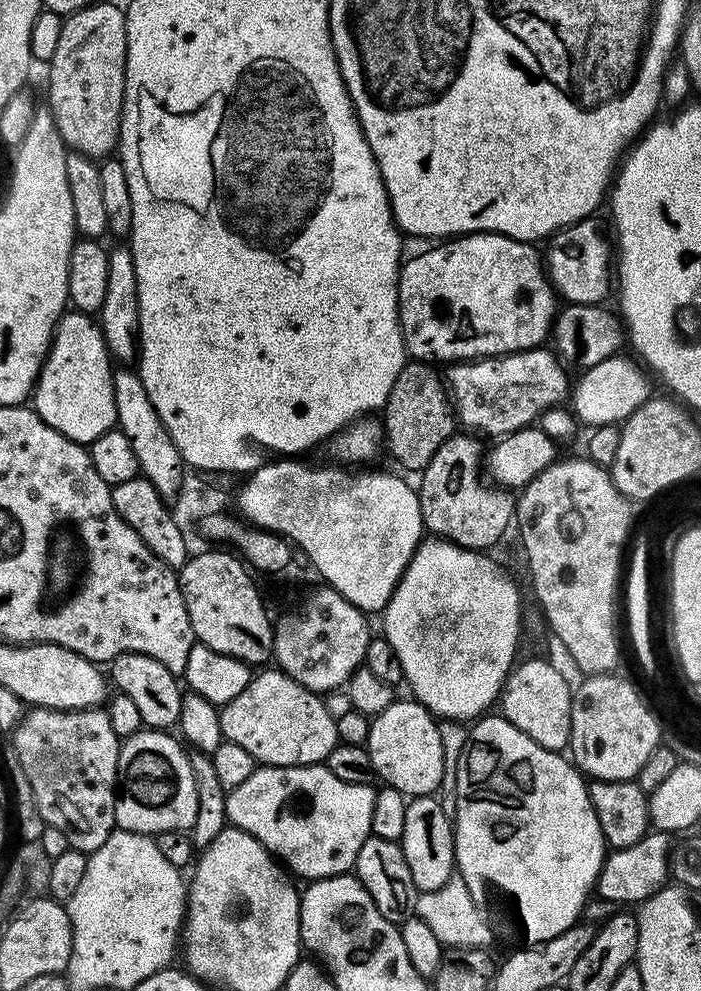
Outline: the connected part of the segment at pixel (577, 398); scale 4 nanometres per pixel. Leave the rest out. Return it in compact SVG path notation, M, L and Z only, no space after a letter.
M617 354L606 358L606 362L598 362L598 366L583 369L577 375L580 376L577 380L575 377L570 388L570 412L581 425L588 424L592 428L607 424L623 425L630 418L630 414L634 414L634 410L653 399L653 381L649 373L631 355L624 355Z

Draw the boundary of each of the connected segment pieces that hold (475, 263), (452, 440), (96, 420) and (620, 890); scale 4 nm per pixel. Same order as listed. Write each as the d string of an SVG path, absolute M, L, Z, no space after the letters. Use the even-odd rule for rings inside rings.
M470 232L463 236L449 239L447 243L439 243L430 250L426 250L401 265L399 274L399 326L403 335L404 348L407 355L418 362L442 364L459 362L461 360L483 360L489 356L505 356L511 352L521 352L527 348L539 348L549 339L552 322L558 311L558 297L556 289L548 283L545 269L542 267L542 256L535 252L533 245L527 240L515 240L513 236L503 236L497 232Z
M464 434L449 436L430 458L423 472L419 473L418 495L422 522L433 537L449 540L460 548L488 550L491 544L500 540L514 520L514 496L511 491L500 486L483 488L480 485L482 472L481 441L475 435Z
M75 310L65 311L56 323L56 335L52 337L52 347L40 368L40 377L36 379L34 389L34 410L50 427L58 430L75 444L90 446L102 434L117 427L116 407L114 406L114 386L112 373L114 361L108 355L108 347L99 323L89 313Z
M659 830L649 831L647 836L629 848L609 851L604 858L600 877L596 880L595 891L604 900L616 906L633 906L648 900L670 880L670 853L674 847L669 833Z

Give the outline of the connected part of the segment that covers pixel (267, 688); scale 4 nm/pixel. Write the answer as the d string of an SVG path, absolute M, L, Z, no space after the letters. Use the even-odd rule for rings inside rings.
M260 670L229 704L220 708L224 740L246 750L257 762L273 768L297 768L299 764L324 764L338 745L336 716L328 713L317 693L303 688L279 670Z

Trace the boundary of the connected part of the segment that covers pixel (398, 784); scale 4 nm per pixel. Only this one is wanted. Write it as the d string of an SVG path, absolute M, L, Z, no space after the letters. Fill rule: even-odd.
M415 698L407 699L393 699L386 710L371 717L366 749L373 773L377 777L380 775L387 787L398 789L408 798L430 796L443 782L442 732L436 729L437 721L427 708L421 706Z

